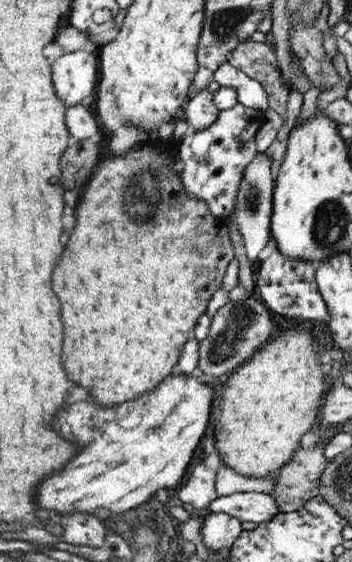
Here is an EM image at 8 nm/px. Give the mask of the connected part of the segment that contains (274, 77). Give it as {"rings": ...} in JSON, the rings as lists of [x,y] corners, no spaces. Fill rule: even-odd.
{"rings":[[[244,40],[232,51],[229,63],[254,80],[258,80],[268,94],[270,110],[275,110],[286,118],[286,103],[290,88],[282,85],[273,45],[266,42]]]}

